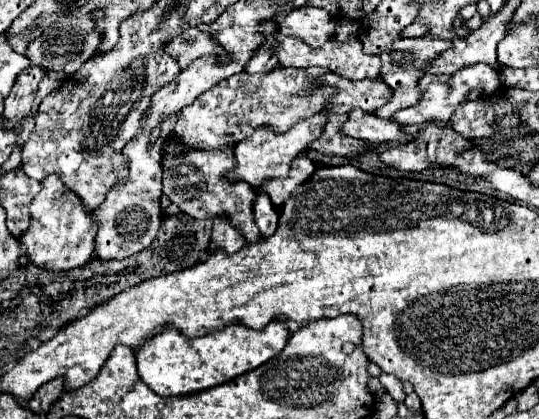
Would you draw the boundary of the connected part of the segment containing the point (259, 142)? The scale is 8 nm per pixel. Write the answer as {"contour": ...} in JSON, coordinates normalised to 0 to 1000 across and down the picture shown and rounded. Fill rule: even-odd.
{"contour":[[[590,267],[575,282],[564,282],[557,296],[538,305],[531,320],[508,320],[505,310],[475,310],[464,329],[449,334],[438,348],[434,377],[438,377],[438,401],[419,415],[427,434],[456,434],[468,449],[479,449],[486,434],[497,425],[519,425],[531,420],[542,382],[568,353],[571,339],[590,329],[597,320],[597,296],[605,296],[601,267]]]}

